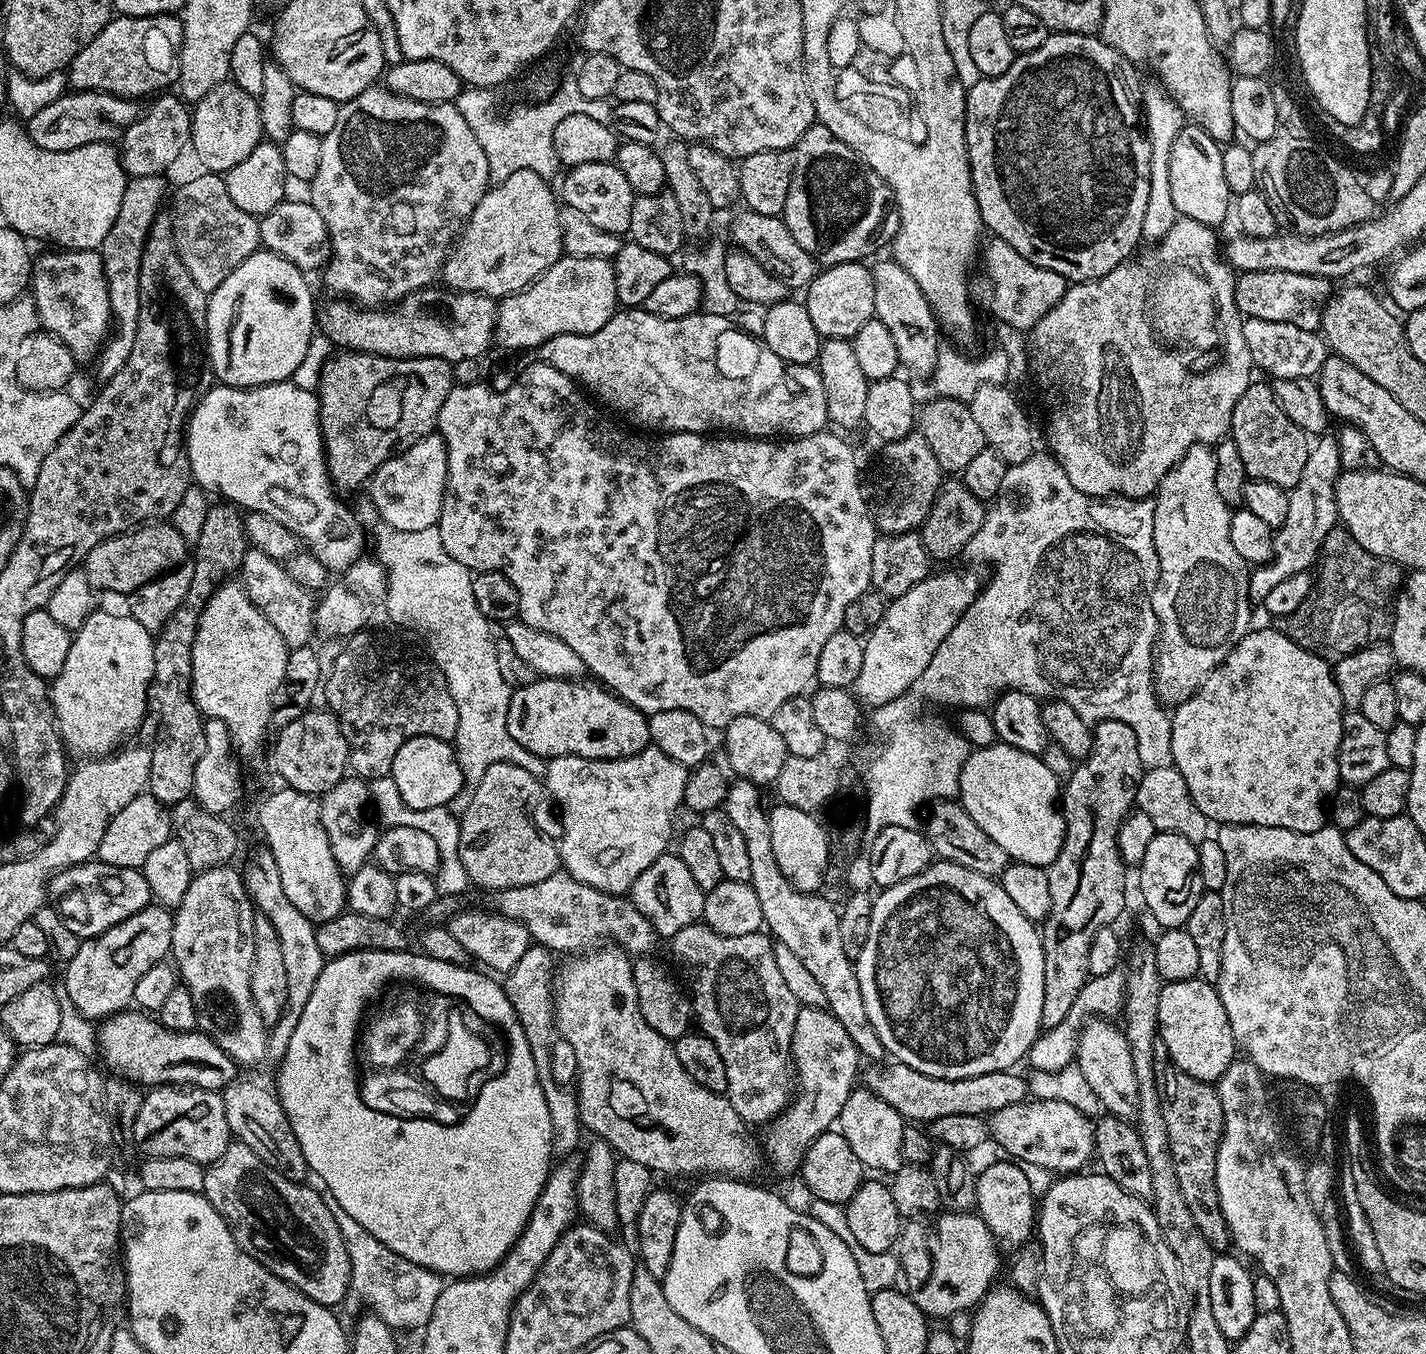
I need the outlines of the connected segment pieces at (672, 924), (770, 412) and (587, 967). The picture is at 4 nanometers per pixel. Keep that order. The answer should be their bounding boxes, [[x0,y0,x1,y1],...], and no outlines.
[[630,854,705,938],[538,306,829,438],[554,946,762,1178]]

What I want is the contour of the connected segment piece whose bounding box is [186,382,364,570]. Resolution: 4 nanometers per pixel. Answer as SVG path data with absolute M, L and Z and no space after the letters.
M281 382L279 384L264 384L261 388L230 388L227 386L213 386L208 389L207 392L204 393L203 396L200 397L199 400L196 401L196 407L192 409L187 421L186 421L186 447L188 450L188 461L190 462L190 470L192 471L192 479L205 493L211 494L210 492L217 492L217 497L223 498L225 501L231 502L237 509L245 510L244 508L249 508L252 512L261 512L264 516L269 516L272 520L277 520L278 523L281 524L282 527L285 528L288 532L293 532L296 536L301 536L302 539L305 540L307 547L314 553L314 555L319 558L319 560L324 563L330 570L343 570L352 565L356 560L361 559L362 552L360 552L360 547L363 546L364 540L360 537L360 528L356 525L356 520L352 517L352 512L348 508L343 508L340 505L341 497L338 495L337 489L334 487L334 481L331 476L329 476L328 472L328 462L329 457L326 453L326 447L324 444L324 439L322 438L322 434L320 433L320 401L318 399L317 393L315 391L308 391L306 389L300 389L294 383L291 382Z

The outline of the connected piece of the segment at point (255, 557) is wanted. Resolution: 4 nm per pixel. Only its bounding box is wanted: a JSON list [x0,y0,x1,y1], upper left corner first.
[238,546,316,649]

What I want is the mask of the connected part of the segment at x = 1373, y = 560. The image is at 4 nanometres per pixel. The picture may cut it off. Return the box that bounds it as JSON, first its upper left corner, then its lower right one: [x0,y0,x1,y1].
[1279,526,1402,662]

